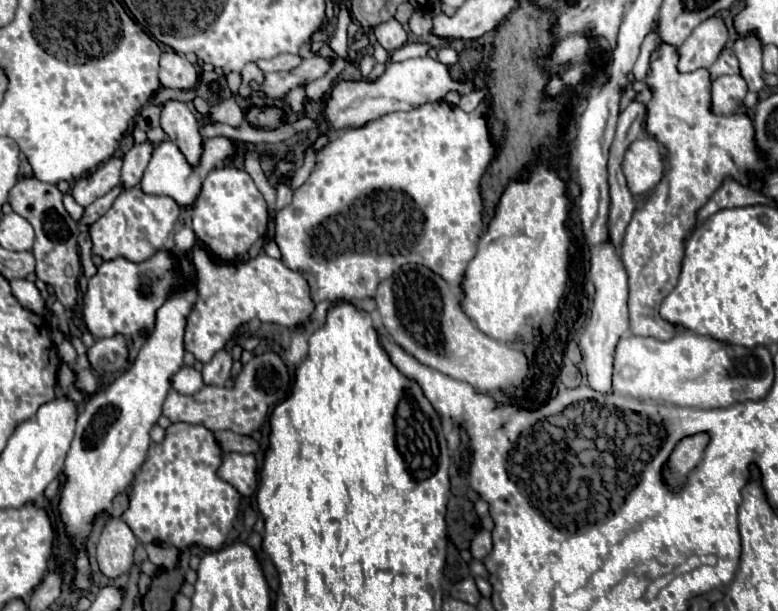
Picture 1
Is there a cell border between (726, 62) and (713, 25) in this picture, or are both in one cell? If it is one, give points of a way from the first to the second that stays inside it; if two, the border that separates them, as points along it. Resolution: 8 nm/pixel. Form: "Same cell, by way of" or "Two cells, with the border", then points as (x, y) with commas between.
Two cells, with the border (709, 68), (714, 64), (714, 61), (716, 61), (718, 55), (720, 55), (720, 51), (722, 51), (722, 49), (724, 49), (725, 46), (729, 45)

